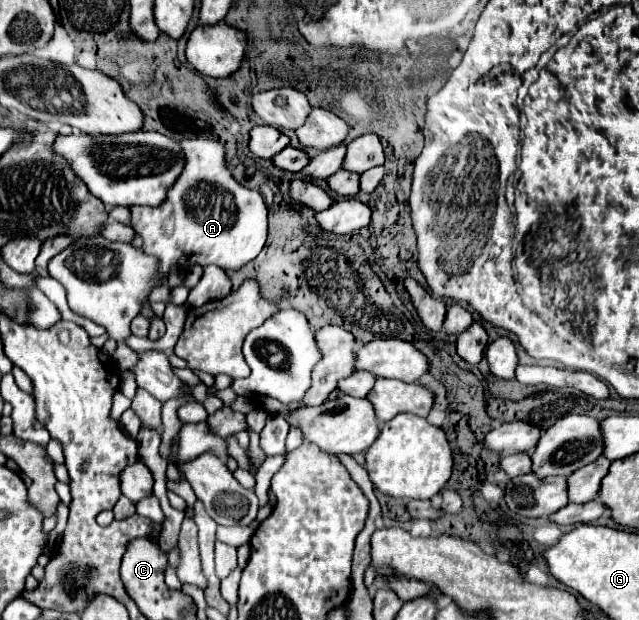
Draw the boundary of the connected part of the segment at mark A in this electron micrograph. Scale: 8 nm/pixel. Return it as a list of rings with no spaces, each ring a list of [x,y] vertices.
[[[181,139],[183,151],[183,171],[177,181],[171,185],[165,201],[159,207],[129,207],[131,211],[131,229],[143,237],[143,253],[149,253],[159,259],[159,285],[167,285],[169,271],[187,263],[185,269],[193,265],[217,265],[221,269],[241,269],[247,265],[265,245],[267,239],[267,205],[259,191],[239,185],[225,165],[223,145],[213,139]]]

